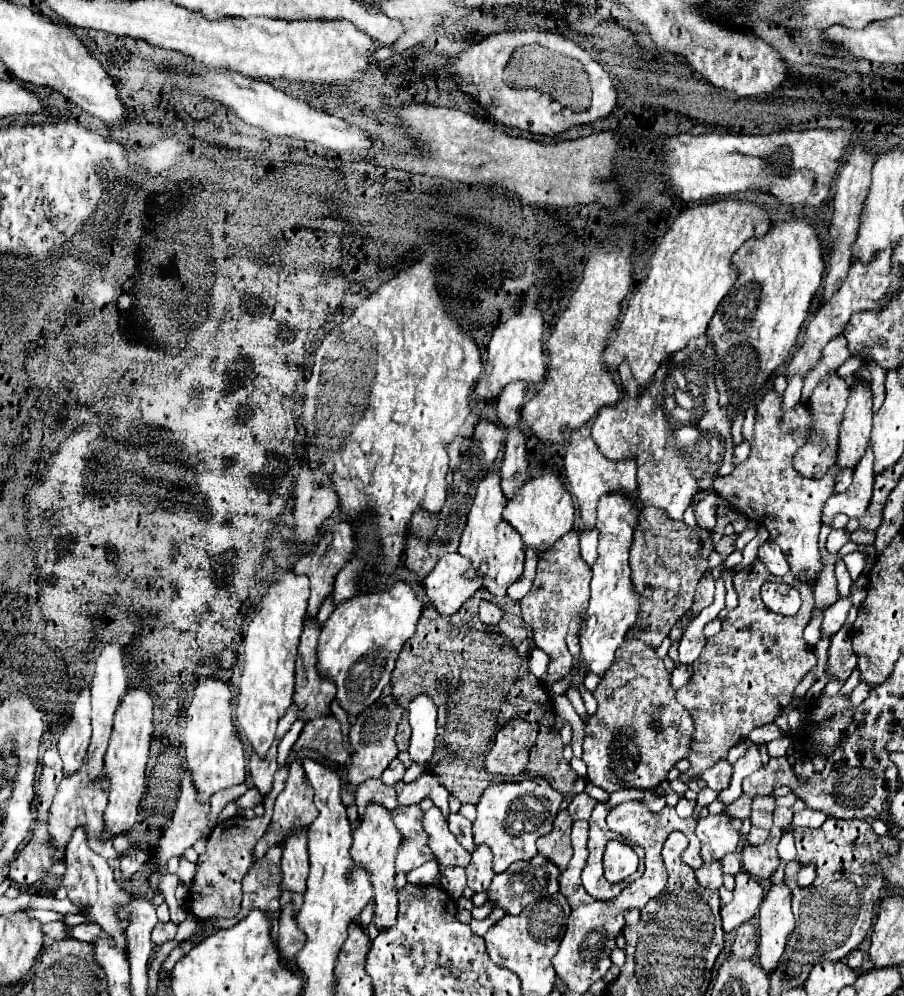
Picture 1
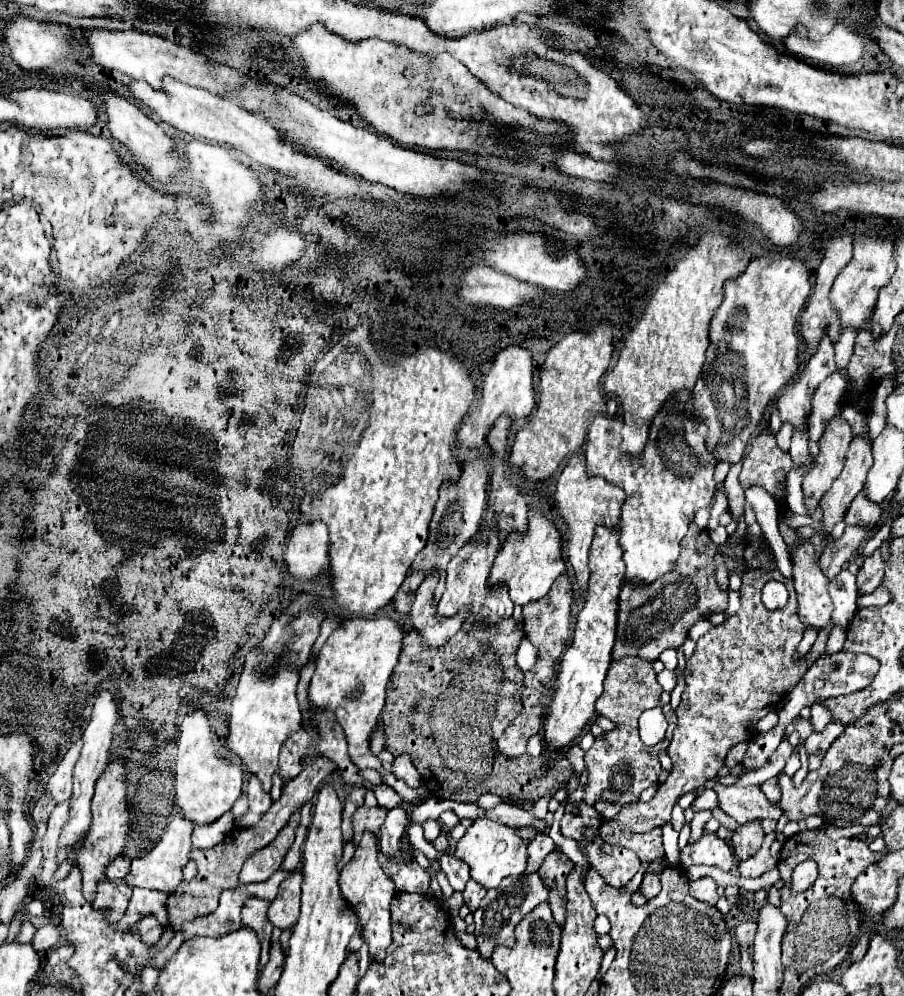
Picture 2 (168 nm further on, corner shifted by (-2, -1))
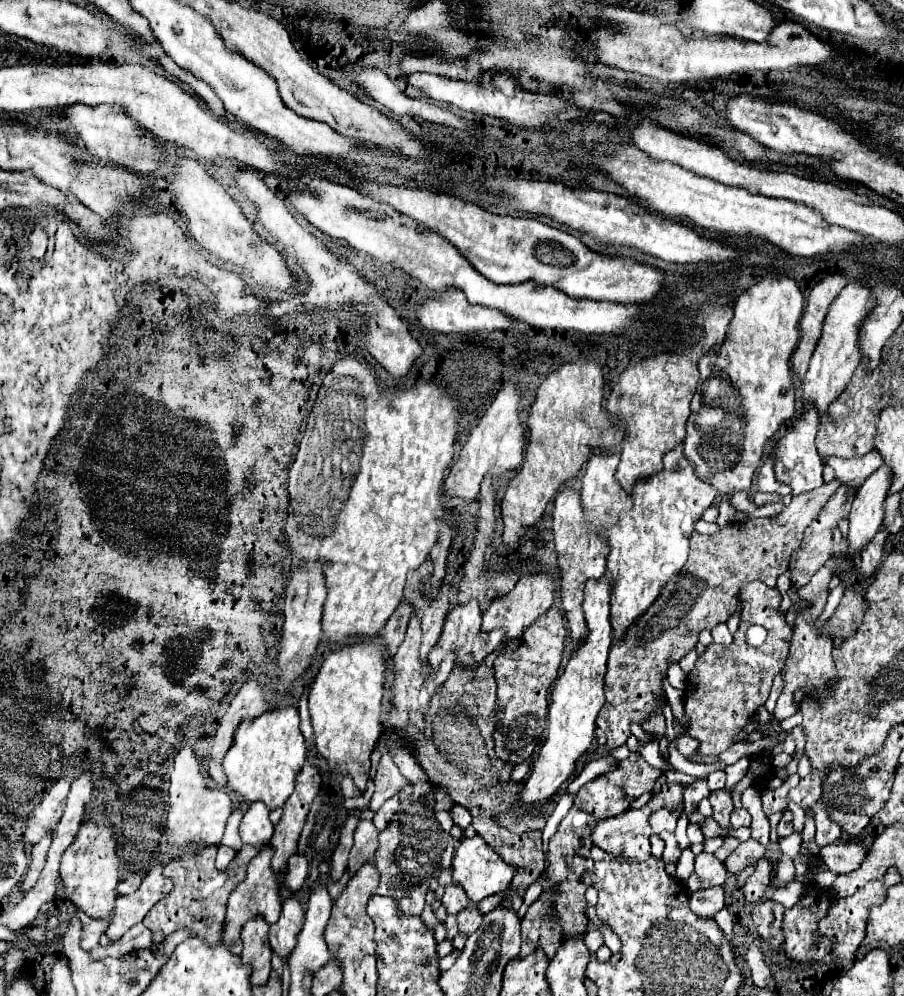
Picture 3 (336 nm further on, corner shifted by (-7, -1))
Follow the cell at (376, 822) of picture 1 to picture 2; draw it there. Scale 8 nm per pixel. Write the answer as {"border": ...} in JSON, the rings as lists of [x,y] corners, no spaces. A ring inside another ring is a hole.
{"border":[[[365,834],[355,850],[355,856],[351,862],[347,862],[339,876],[339,888],[343,900],[349,904],[349,908],[357,916],[357,924],[363,932],[363,938],[369,944],[369,960],[371,962],[383,962],[385,950],[391,944],[391,920],[389,920],[389,902],[395,896],[395,886],[391,886],[391,880],[381,870],[377,862],[377,836]]]}

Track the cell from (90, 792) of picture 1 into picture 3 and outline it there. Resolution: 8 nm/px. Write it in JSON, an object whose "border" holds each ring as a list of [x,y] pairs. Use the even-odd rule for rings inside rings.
{"border":[[[54,830],[48,831],[44,835],[44,838],[42,838],[42,840],[40,840],[36,846],[32,846],[32,850],[30,850],[32,862],[30,862],[30,870],[28,870],[26,878],[24,878],[22,890],[30,890],[30,888],[36,884],[36,880],[38,880],[38,876],[40,876],[42,868],[44,868],[46,854],[48,854],[48,850],[50,850],[50,844],[52,844],[52,836],[54,836]]]}

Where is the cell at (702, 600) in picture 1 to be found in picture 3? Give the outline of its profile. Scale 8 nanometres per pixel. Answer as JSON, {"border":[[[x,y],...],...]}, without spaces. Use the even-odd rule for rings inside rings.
{"border":[[[670,662],[670,666],[668,666],[668,680],[670,680],[670,684],[672,684],[674,688],[684,690],[684,686],[686,686],[686,674],[682,672],[680,664]]]}

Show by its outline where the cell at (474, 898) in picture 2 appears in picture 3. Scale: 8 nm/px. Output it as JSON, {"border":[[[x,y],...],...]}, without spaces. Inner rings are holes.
{"border":[[[468,900],[468,906],[458,914],[458,928],[460,932],[472,934],[480,928],[480,924],[482,924],[482,914],[478,910],[478,902]]]}

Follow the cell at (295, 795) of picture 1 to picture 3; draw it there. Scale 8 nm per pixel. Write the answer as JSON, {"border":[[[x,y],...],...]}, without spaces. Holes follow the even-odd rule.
{"border":[[[266,848],[256,858],[252,858],[248,864],[246,878],[234,888],[234,892],[228,898],[228,914],[226,914],[226,922],[224,922],[222,940],[234,954],[242,952],[240,930],[246,920],[250,920],[254,914],[264,914],[266,922],[272,924],[280,916],[280,910],[282,910],[282,898],[280,898],[280,882],[282,880],[280,878],[282,878],[282,874],[276,874],[276,870],[272,870],[270,860],[272,860],[272,848]]]}

